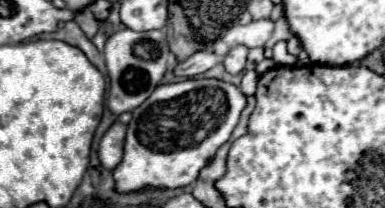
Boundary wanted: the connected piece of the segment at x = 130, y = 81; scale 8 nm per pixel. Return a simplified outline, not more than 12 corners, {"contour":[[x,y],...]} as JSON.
{"contour":[[161,31],[107,39],[113,115],[137,109],[161,83]]}

